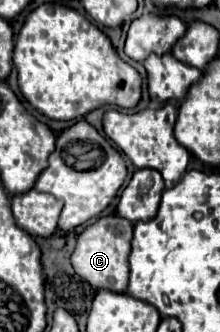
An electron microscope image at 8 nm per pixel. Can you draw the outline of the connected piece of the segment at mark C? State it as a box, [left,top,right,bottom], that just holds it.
[70,216,134,292]

